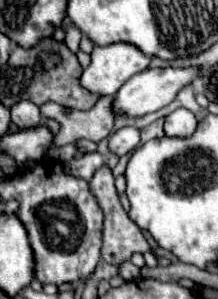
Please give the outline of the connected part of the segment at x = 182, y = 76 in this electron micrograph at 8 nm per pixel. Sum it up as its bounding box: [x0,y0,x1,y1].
[112,68,198,118]

